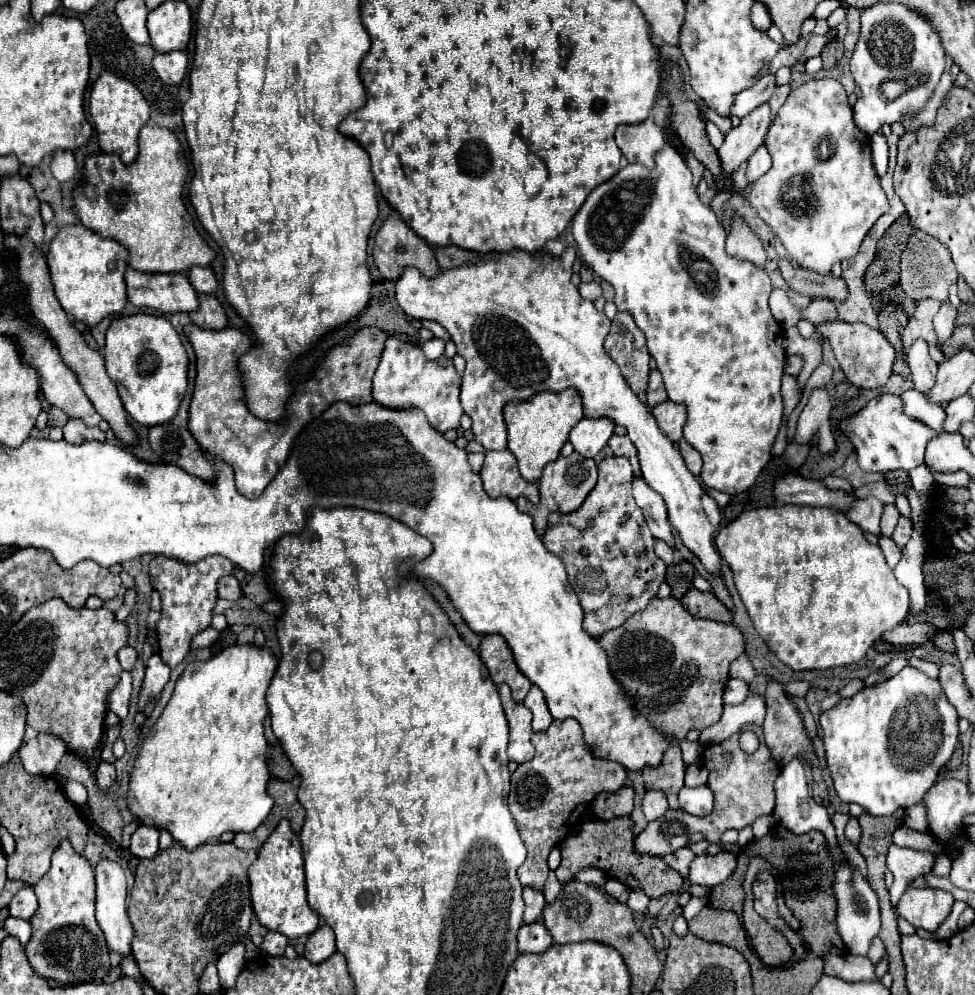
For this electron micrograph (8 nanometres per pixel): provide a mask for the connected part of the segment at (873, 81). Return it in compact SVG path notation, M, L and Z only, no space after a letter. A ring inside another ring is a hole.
M874 4L860 14L860 24L860 38L850 60L852 76L862 90L854 106L854 122L872 136L884 124L898 122L906 108L918 110L918 106L930 98L944 72L946 52L932 22L924 14L902 4ZM890 80L906 84L894 100L888 100L882 92L882 84Z

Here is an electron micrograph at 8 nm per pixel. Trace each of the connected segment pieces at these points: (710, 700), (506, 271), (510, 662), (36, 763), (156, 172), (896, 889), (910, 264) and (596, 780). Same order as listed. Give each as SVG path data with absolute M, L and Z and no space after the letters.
M668 596L650 600L642 612L634 614L620 628L600 636L598 642L610 658L614 676L622 688L630 692L634 706L646 714L658 730L672 736L670 750L666 750L662 764L658 768L646 768L642 776L646 790L662 790L670 810L680 810L678 790L684 786L686 766L676 740L682 740L688 730L704 730L720 720L730 662L744 652L742 632L736 630L734 624L694 618L682 610L680 600Z
M566 248L562 258L546 258L546 252L528 254L522 250L512 250L510 254L490 252L482 256L484 260L476 266L460 266L454 270L444 270L434 278L426 278L420 272L406 268L396 282L396 300L400 308L416 320L434 320L442 324L458 346L458 354L466 358L466 370L462 374L460 402L464 412L472 418L472 432L476 442L486 450L506 448L506 428L502 418L502 408L510 400L526 400L542 390L560 392L566 388L576 388L584 402L586 418L610 418L614 424L628 430L630 440L638 450L638 462L642 476L656 490L668 508L668 520L678 530L684 546L704 564L706 572L722 578L720 556L712 544L714 532L720 526L718 504L702 490L698 478L690 474L674 442L662 434L656 420L646 404L630 390L618 364L606 354L604 338L610 332L610 320L604 312L598 312L590 300L584 300L578 288L570 282L572 264L576 258L574 248Z
M488 634L480 642L480 658L490 670L490 678L494 684L506 682L512 688L514 700L522 702L530 690L530 680L518 670L514 662L514 654L506 640L498 634Z
M40 732L36 738L20 746L18 756L28 774L52 776L56 772L56 764L66 754L66 750L66 744L60 742L54 734Z
M144 126L138 134L138 158L132 164L122 164L118 154L96 154L84 160L84 184L72 190L74 212L80 222L102 236L112 236L128 248L128 264L140 272L188 272L192 266L208 266L214 260L214 250L196 232L190 214L182 202L182 188L188 174L178 138L160 126Z
M890 846L886 864L888 870L894 874L894 884L890 888L890 898L892 906L896 906L900 899L900 894L914 882L918 876L926 876L932 872L936 862L936 854L932 852L920 852L912 848L900 848L900 846Z
M916 230L908 238L906 248L900 256L900 280L898 280L900 290L906 296L910 296L914 302L920 302L924 298L934 298L938 302L944 302L944 300L948 300L948 288L956 278L958 278L958 270L950 258L950 252L946 250L946 246L942 246L942 242L938 242L930 234Z
M554 720L548 726L548 730L532 734L532 744L536 748L534 758L530 762L520 764L516 768L516 772L512 774L512 788L510 788L510 796L508 796L508 806L510 806L510 812L516 820L518 832L522 836L524 844L526 844L526 850L528 850L528 858L518 868L518 878L522 882L522 886L542 890L542 886L546 882L546 876L550 872L548 864L546 864L546 858L548 858L550 850L576 830L580 814L588 808L588 804L600 792L612 792L614 794L622 786L626 786L628 774L626 774L624 766L620 766L618 762L600 760L600 758L594 758L590 754L590 750L586 750L586 744L582 742L582 728L574 720Z

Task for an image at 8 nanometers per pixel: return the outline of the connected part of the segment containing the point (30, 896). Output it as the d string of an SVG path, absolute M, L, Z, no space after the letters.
M24 886L10 902L10 916L14 918L22 918L22 920L30 920L34 910L38 906L38 900L36 900L36 894L34 894L34 888L32 886Z

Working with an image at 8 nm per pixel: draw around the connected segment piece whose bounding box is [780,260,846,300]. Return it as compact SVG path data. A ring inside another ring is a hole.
M780 260L780 272L792 290L806 294L810 298L830 298L830 300L846 298L846 282L832 274L818 274L814 270L806 270L800 266L796 268L788 260Z

